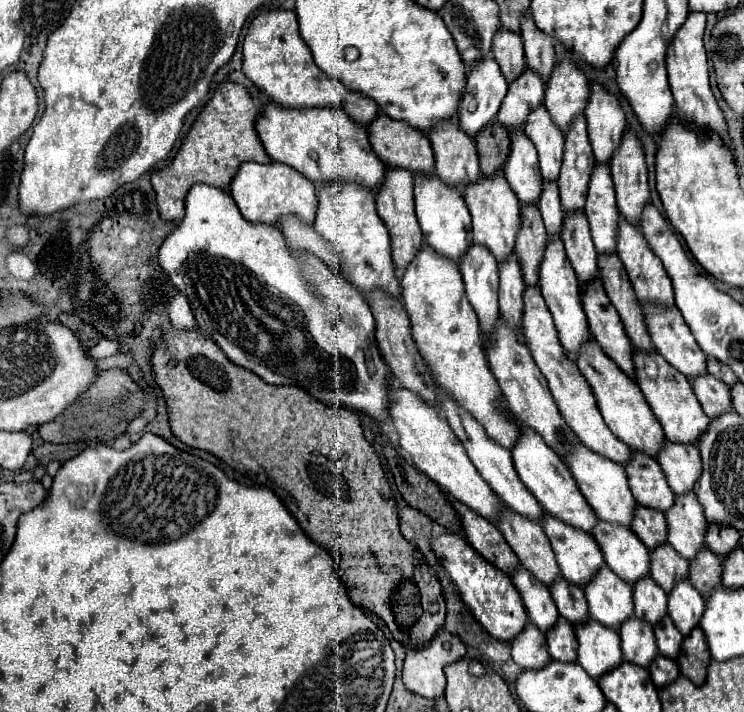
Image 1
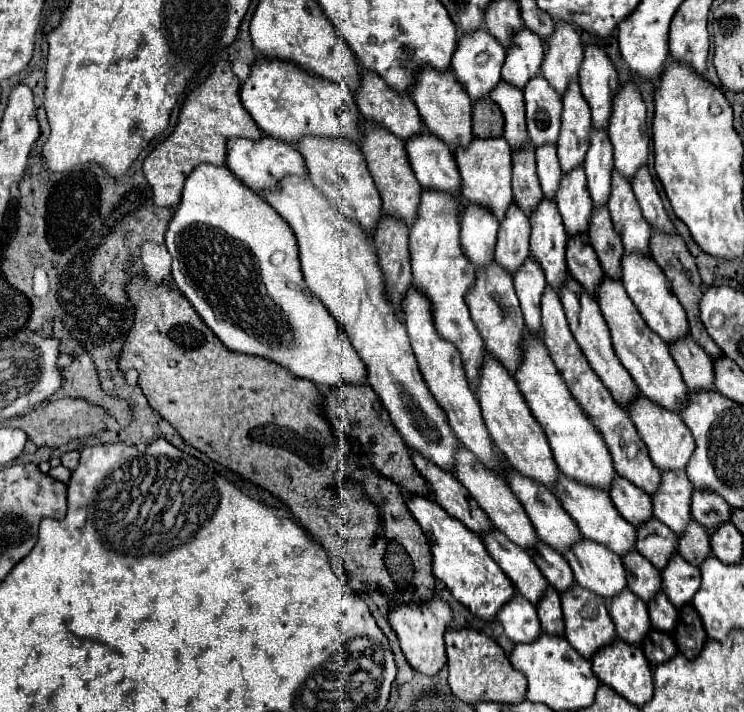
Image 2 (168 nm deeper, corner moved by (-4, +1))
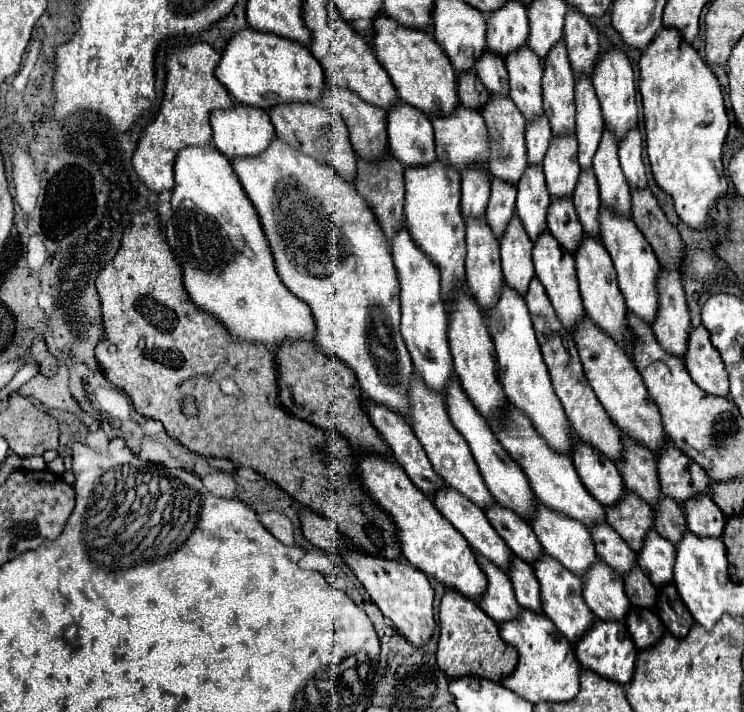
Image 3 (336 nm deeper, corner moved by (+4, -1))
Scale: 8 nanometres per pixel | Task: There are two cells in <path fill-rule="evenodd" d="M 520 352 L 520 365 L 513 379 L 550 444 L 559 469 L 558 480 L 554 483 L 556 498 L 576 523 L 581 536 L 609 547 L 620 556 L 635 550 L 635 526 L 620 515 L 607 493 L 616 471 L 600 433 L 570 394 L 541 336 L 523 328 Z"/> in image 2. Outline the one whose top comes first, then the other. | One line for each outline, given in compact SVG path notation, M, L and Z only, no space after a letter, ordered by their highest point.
M526 327L523 328L520 352L520 365L515 369L513 379L530 407L531 414L546 434L559 472L588 486L592 485L603 491L609 490L616 471L608 447L605 446L600 433L591 423L588 415L570 394L541 336L531 333Z
M558 472L558 480L554 483L554 487L556 498L560 501L564 511L576 523L581 536L609 547L610 550L620 554L620 556L625 555L629 550L635 550L635 526L632 526L628 520L620 515L607 491L577 482L562 472Z

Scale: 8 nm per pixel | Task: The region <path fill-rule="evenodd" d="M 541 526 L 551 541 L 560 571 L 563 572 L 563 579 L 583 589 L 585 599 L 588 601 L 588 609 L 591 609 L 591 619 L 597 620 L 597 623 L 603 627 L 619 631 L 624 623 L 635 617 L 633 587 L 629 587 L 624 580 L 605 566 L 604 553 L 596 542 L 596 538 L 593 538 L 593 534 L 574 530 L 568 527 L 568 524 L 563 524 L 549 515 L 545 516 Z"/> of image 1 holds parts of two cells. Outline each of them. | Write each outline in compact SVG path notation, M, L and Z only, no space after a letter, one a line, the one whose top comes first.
M549 515L545 516L541 526L551 541L563 579L580 589L588 587L606 564L593 534L574 530Z
M606 566L588 587L583 588L583 592L588 609L591 609L591 619L603 627L619 631L624 623L635 617L633 587Z

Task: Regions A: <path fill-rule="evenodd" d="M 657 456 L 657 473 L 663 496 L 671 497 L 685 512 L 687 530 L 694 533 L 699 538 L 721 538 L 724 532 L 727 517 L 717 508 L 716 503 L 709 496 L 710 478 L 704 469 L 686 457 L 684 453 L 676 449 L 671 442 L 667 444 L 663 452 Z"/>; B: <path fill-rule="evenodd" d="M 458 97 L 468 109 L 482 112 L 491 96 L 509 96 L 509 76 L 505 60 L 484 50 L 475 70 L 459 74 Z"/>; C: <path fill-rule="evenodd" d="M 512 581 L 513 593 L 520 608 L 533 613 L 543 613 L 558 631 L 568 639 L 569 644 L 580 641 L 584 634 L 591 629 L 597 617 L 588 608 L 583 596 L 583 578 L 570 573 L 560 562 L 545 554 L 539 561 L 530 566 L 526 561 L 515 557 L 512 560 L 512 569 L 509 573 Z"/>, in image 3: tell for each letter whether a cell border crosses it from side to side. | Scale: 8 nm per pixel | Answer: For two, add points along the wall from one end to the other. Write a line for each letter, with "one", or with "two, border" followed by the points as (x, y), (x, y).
A: two, border (708, 494), (696, 494), (683, 506)
B: two, border (475, 70), (475, 75), (490, 96)
C: two, border (533, 566), (532, 571), (539, 583), (540, 604), (543, 611)

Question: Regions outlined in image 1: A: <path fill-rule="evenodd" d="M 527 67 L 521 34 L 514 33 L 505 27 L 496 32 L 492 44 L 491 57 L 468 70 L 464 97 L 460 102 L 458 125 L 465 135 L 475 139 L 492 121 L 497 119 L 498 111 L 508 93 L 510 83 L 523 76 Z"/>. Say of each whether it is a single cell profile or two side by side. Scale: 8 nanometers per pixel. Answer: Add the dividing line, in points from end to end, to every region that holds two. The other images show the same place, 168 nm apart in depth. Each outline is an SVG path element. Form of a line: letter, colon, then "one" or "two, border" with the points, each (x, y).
A: two, border (491, 56), (500, 71), (508, 85)

